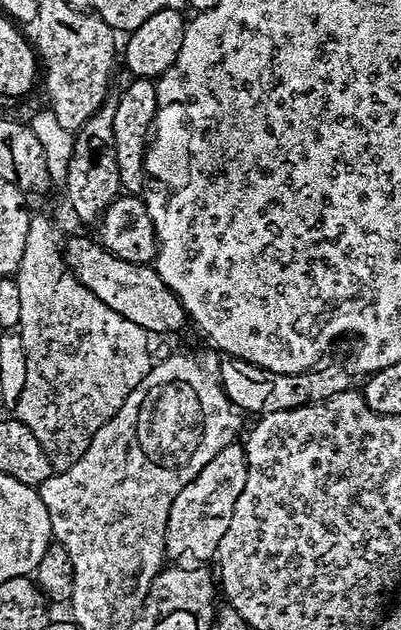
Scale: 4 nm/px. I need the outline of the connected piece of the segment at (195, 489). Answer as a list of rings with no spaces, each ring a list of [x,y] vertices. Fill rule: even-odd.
[[[242,442],[230,443],[181,493],[173,500],[173,509],[169,509],[169,525],[165,529],[166,558],[181,567],[194,567],[206,564],[206,559],[216,558],[221,537],[225,537],[225,529],[229,529],[229,520],[233,518],[233,505],[237,505],[237,497],[241,497],[241,489],[245,489],[245,473],[247,472],[247,453]]]

